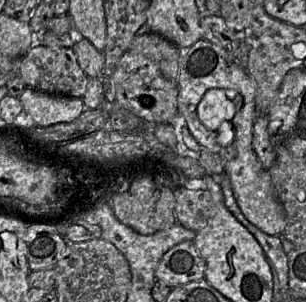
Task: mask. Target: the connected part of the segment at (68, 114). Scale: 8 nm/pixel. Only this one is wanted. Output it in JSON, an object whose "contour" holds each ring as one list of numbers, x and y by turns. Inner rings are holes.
{"contour":[[27,87,19,100,24,112,41,127,71,122,84,111,81,98,50,95]]}

